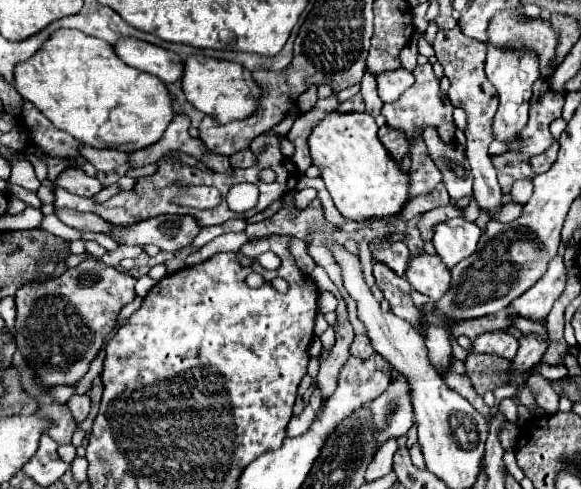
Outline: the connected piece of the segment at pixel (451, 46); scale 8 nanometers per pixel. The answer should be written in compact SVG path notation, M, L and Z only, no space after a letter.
M455 27L451 31L439 29L437 37L433 39L431 45L435 49L437 61L445 69L445 77L451 81L449 99L451 99L453 107L461 107L467 113L465 153L467 153L467 159L469 159L469 165L473 171L473 179L475 179L473 181L473 197L479 207L489 209L493 215L501 209L499 201L503 195L497 185L497 171L491 163L487 147L493 141L493 117L495 117L499 99L497 99L495 87L485 77L485 43L477 43L475 39L465 39L465 35L461 35L461 31L457 31L457 27Z

